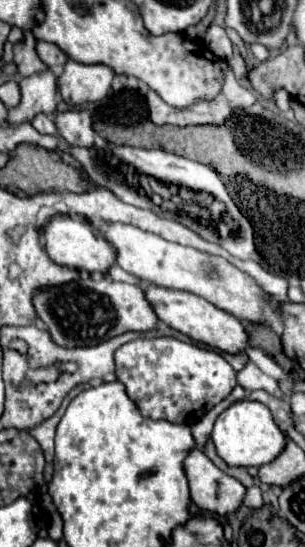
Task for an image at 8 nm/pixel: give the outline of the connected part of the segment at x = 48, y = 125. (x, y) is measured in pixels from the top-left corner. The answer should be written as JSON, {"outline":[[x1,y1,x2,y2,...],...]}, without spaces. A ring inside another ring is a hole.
{"outline":[[36,114,32,120,32,126,44,134,56,134,56,126,48,114]]}

